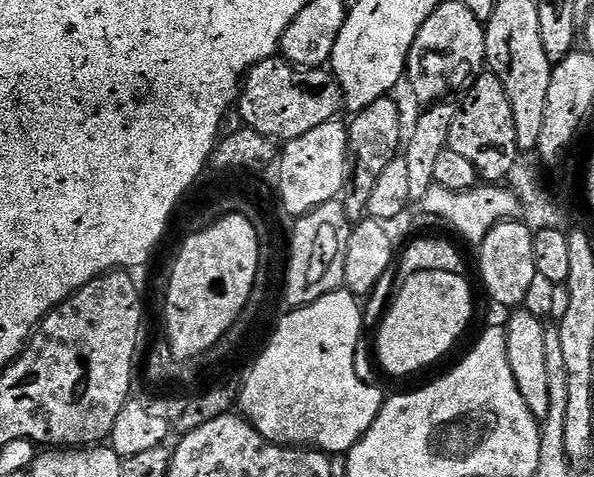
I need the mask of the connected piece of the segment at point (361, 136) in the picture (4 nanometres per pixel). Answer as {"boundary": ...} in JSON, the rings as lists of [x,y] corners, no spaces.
{"boundary":[[[384,96],[378,101],[366,108],[366,110],[357,112],[353,116],[353,123],[349,124],[349,148],[352,156],[352,174],[350,177],[350,186],[347,192],[348,199],[345,198],[345,211],[348,219],[353,223],[360,222],[366,217],[368,203],[374,187],[378,183],[378,179],[382,176],[382,172],[388,168],[389,163],[401,154],[404,145],[404,135],[402,139],[402,115],[400,113],[399,105],[394,101],[395,98],[391,96]]]}

